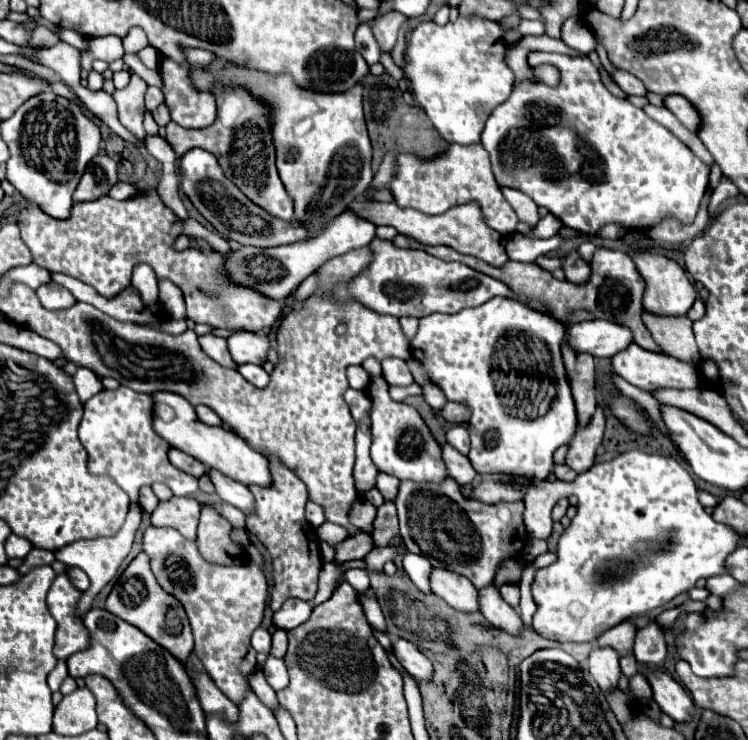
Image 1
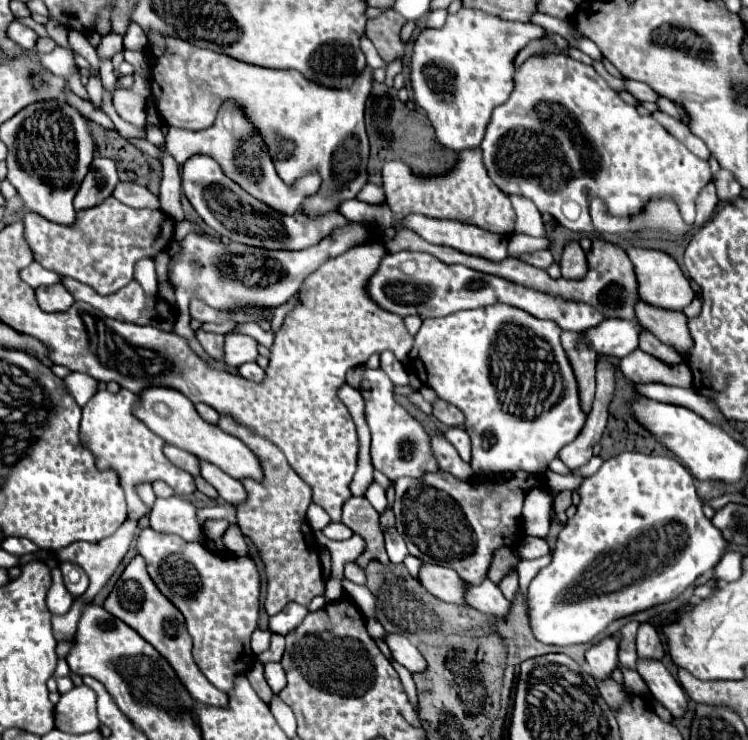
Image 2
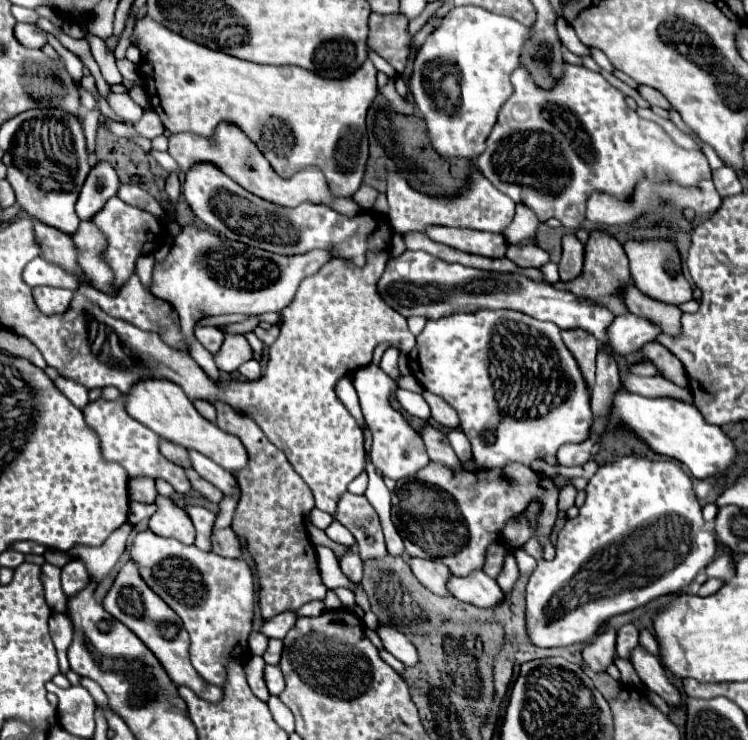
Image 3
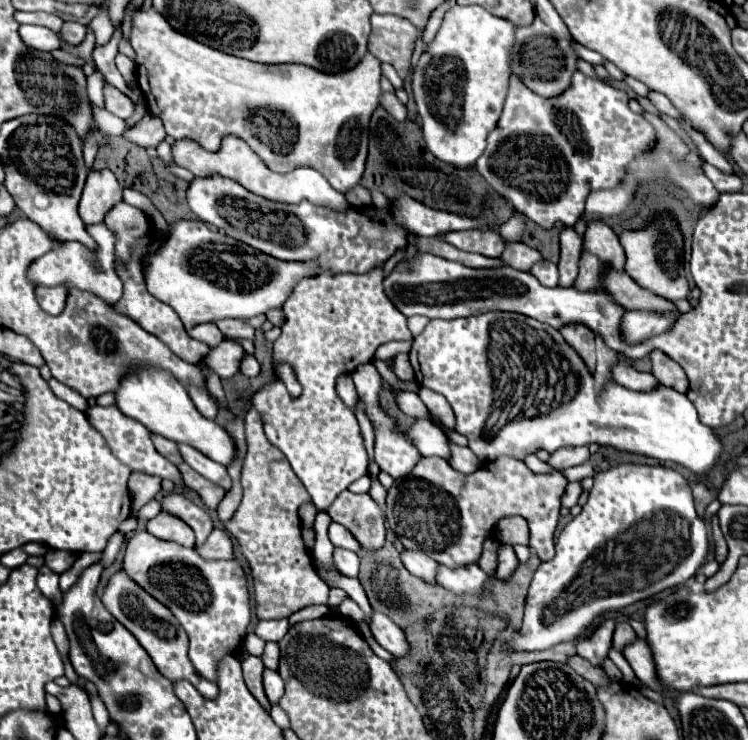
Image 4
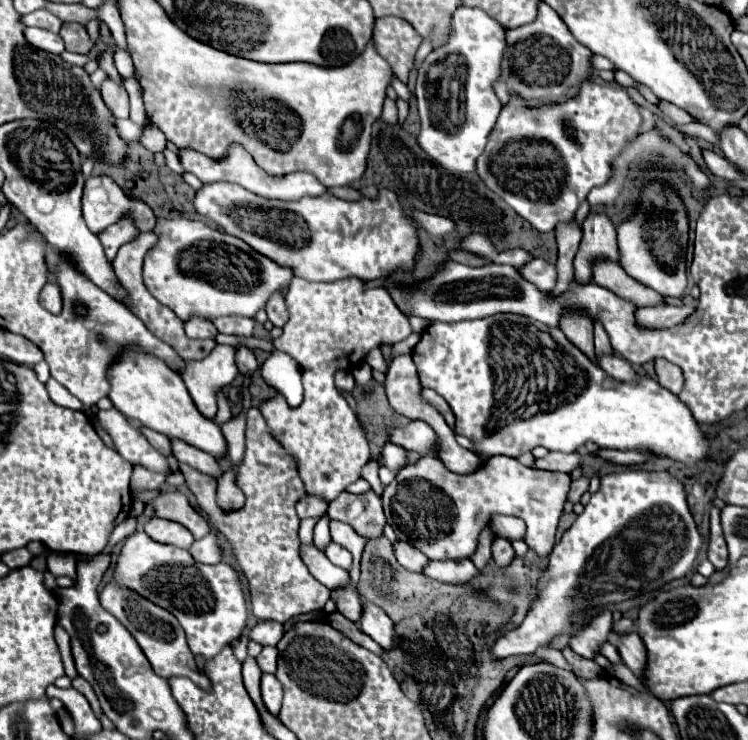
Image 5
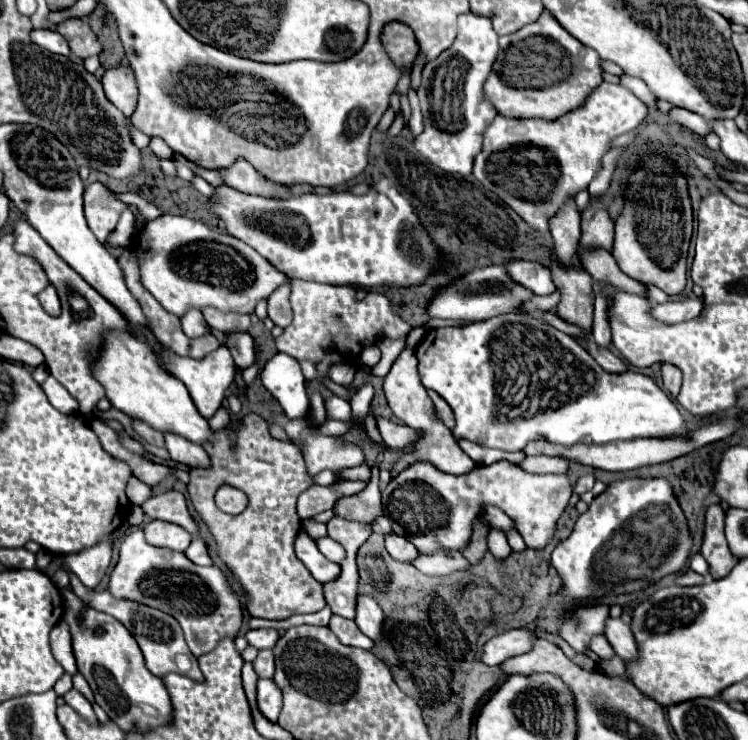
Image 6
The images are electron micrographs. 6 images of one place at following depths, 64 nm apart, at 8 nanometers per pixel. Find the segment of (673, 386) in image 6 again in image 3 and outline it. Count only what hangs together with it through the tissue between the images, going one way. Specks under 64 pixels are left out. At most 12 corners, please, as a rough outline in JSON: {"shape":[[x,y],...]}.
{"shape":[[652,342],[642,354],[658,374],[680,388],[688,388],[684,366],[662,344]]}

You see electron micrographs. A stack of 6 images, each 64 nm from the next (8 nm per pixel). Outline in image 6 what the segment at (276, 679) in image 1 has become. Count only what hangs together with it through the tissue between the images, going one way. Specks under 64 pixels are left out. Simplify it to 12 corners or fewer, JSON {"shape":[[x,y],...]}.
{"shape":[[258,680],[258,710],[276,722],[282,696],[272,680]]}

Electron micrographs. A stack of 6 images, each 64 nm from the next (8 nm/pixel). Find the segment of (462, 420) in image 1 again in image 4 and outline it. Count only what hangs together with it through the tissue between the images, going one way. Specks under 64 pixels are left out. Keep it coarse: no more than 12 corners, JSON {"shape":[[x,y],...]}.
{"shape":[[430,388],[418,396],[448,430],[454,428],[454,412],[444,396]]}

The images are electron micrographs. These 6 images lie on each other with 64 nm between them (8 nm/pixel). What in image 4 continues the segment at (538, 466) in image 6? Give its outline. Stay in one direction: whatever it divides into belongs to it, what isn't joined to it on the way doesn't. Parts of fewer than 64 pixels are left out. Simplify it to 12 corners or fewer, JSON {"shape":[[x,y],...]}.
{"shape":[[588,448],[552,452],[546,464],[564,470],[584,464]]}

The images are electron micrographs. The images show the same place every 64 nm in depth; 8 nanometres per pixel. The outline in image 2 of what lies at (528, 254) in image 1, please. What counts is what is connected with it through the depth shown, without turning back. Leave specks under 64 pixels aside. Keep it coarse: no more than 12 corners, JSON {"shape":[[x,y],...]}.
{"shape":[[512,236],[508,254],[520,256],[548,248],[546,238]]}

